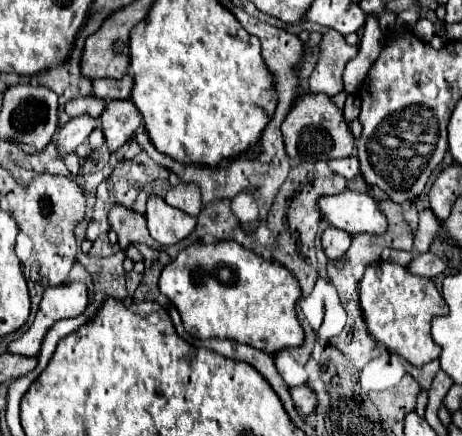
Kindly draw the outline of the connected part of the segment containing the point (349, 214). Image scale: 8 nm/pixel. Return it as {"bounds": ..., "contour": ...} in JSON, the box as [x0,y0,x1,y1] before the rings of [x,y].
{"bounds":[318,191,388,235],"contour":[[[342,191],[338,195],[320,197],[318,205],[322,215],[332,227],[342,229],[350,235],[358,233],[380,235],[386,231],[388,225],[386,217],[370,195],[356,191]]]}

